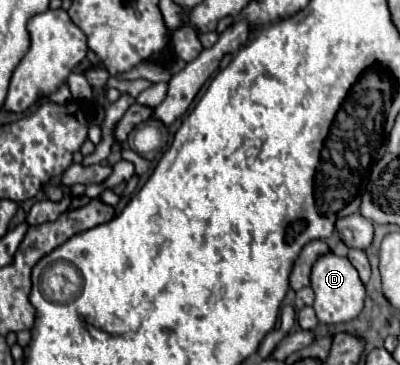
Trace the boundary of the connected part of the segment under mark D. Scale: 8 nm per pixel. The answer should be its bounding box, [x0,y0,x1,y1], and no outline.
[311,254,365,324]

